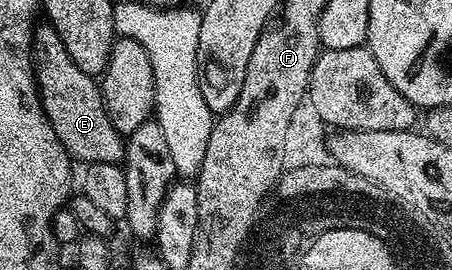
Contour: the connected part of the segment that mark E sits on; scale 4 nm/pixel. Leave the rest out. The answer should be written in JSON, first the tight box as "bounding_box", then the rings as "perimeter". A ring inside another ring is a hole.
{"bounding_box":[31,24,125,164],"perimeter":[[[42,24],[36,27],[31,57],[33,77],[37,79],[43,112],[47,120],[51,120],[51,128],[55,128],[55,136],[59,136],[70,159],[78,163],[81,161],[81,164],[120,163],[125,156],[123,135],[117,131],[115,124],[111,124],[107,116],[98,79],[83,72],[83,68],[79,68],[79,64],[71,60],[71,52],[63,48],[63,40],[59,40],[53,26]]]}

